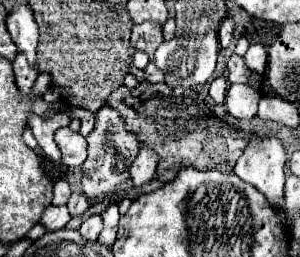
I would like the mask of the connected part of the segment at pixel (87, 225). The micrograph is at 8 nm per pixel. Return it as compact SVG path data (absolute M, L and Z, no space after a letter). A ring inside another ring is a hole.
M90 216L82 222L80 226L80 234L86 238L86 240L96 240L98 234L102 230L102 218L100 216Z

